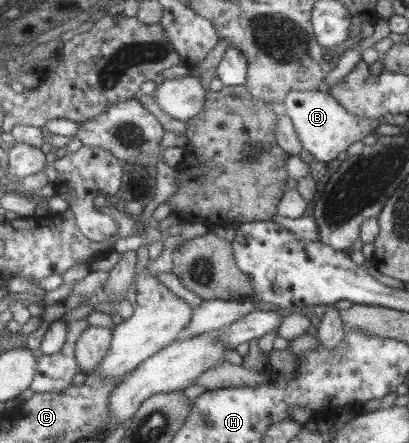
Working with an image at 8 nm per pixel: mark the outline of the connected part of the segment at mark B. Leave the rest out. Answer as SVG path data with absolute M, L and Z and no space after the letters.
M323 87L313 91L288 91L283 105L302 148L313 156L313 160L325 164L336 159L337 155L346 151L352 143L361 142L365 135L371 135L381 124L381 121L351 115Z

